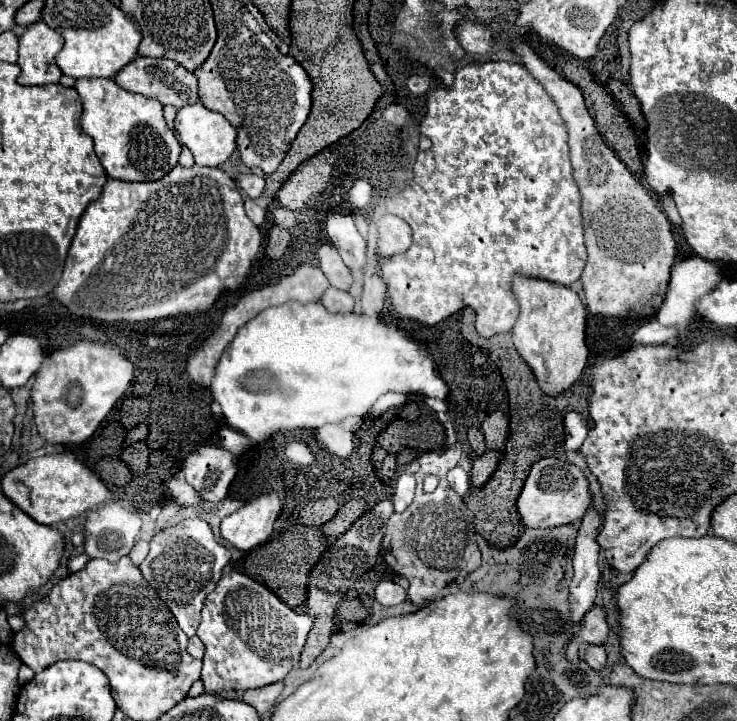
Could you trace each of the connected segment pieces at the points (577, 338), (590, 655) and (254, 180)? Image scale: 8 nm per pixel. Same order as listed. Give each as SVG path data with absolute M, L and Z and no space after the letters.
M523 276L515 278L513 294L521 306L521 314L513 326L515 350L531 368L541 392L559 396L581 378L587 366L585 306L571 288L561 288L543 280L525 280Z
M589 646L585 650L585 662L589 664L589 668L601 670L601 668L605 668L605 660L607 660L607 654L605 654L603 646Z
M243 174L239 176L239 188L249 196L249 198L259 198L265 186L265 178L263 176L255 176L255 174Z

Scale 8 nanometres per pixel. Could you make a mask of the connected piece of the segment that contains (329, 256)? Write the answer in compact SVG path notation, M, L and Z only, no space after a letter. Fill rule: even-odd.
M323 244L317 254L319 254L319 266L327 276L329 284L339 290L349 290L353 284L353 278L349 268L343 264L341 256L337 254L337 250L331 244Z

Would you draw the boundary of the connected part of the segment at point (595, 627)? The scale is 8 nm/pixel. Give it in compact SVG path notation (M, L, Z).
M595 606L585 614L583 626L577 632L577 640L587 644L603 644L607 640L607 634L609 634L609 626L605 624L605 612L599 606Z

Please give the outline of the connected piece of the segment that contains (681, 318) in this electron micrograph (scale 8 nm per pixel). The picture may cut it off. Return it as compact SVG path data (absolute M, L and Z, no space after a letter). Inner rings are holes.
M691 256L687 260L683 258L677 258L673 262L673 268L671 268L671 284L669 284L669 290L667 290L667 298L659 310L659 322L661 324L667 324L667 326L675 326L677 328L677 336L667 342L669 346L675 346L675 342L679 338L683 338L687 334L687 326L691 322L691 316L693 316L693 304L705 294L705 292L711 292L719 282L721 282L721 270L713 264L713 262L707 262L699 256Z

